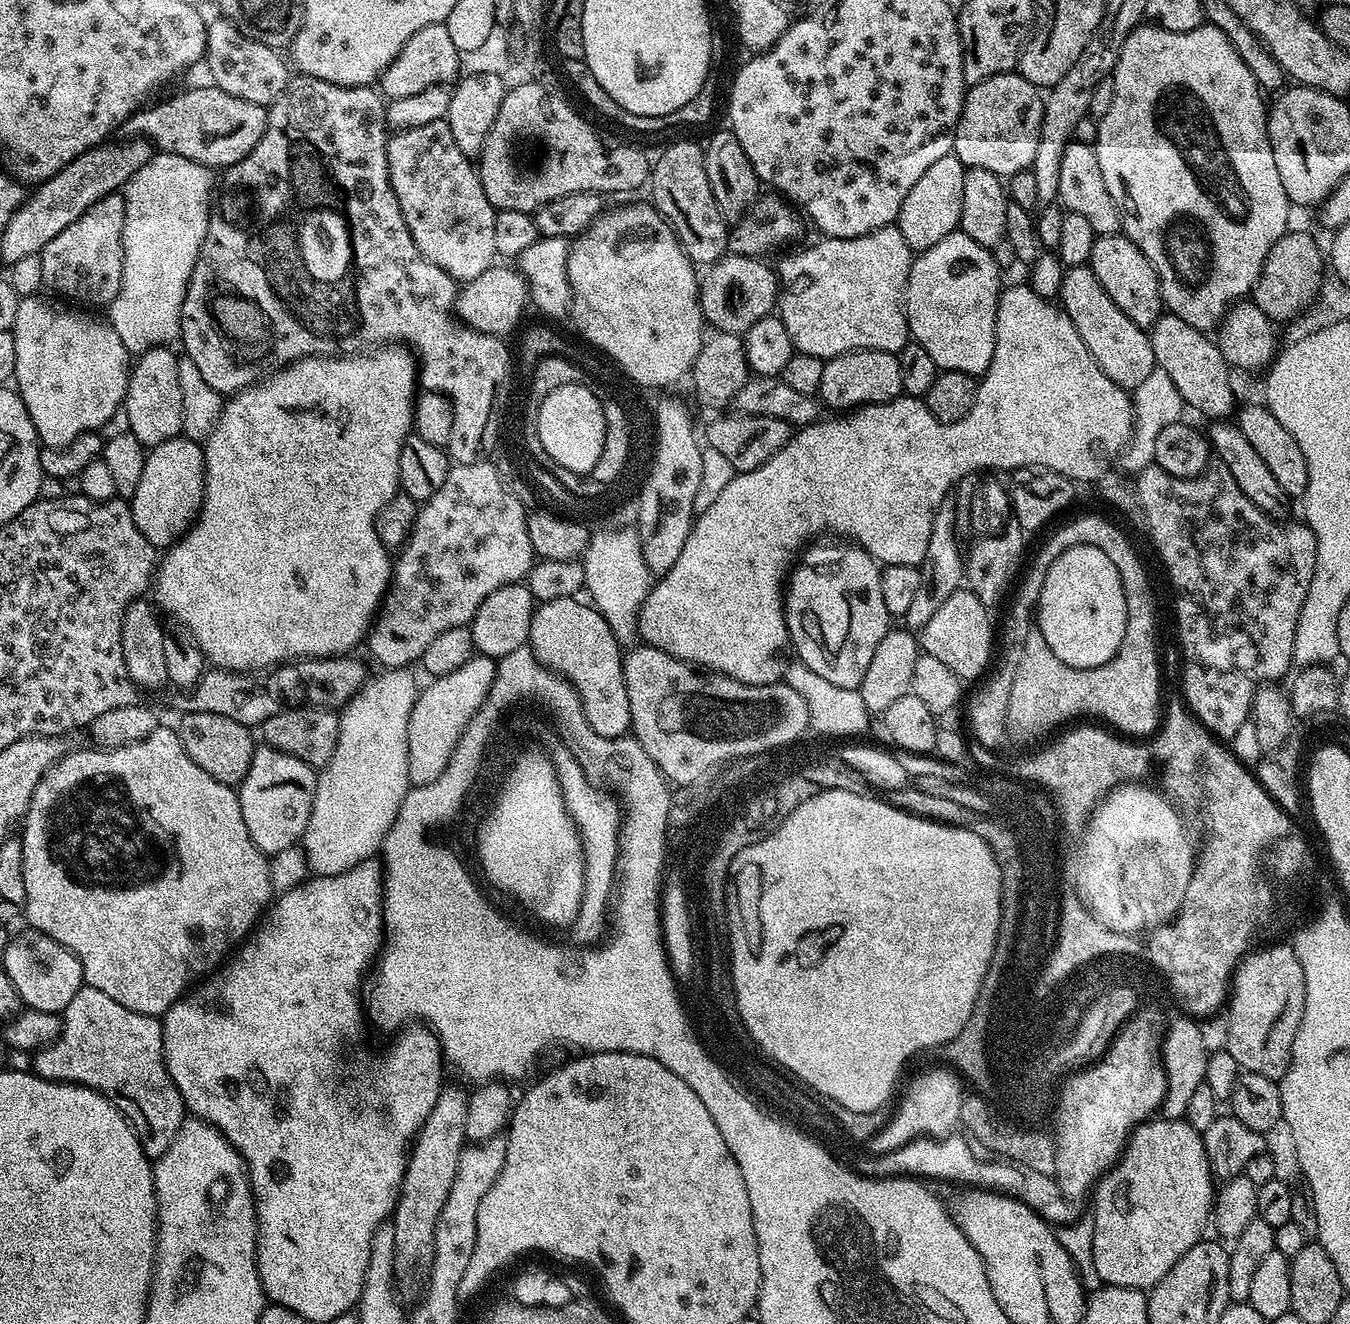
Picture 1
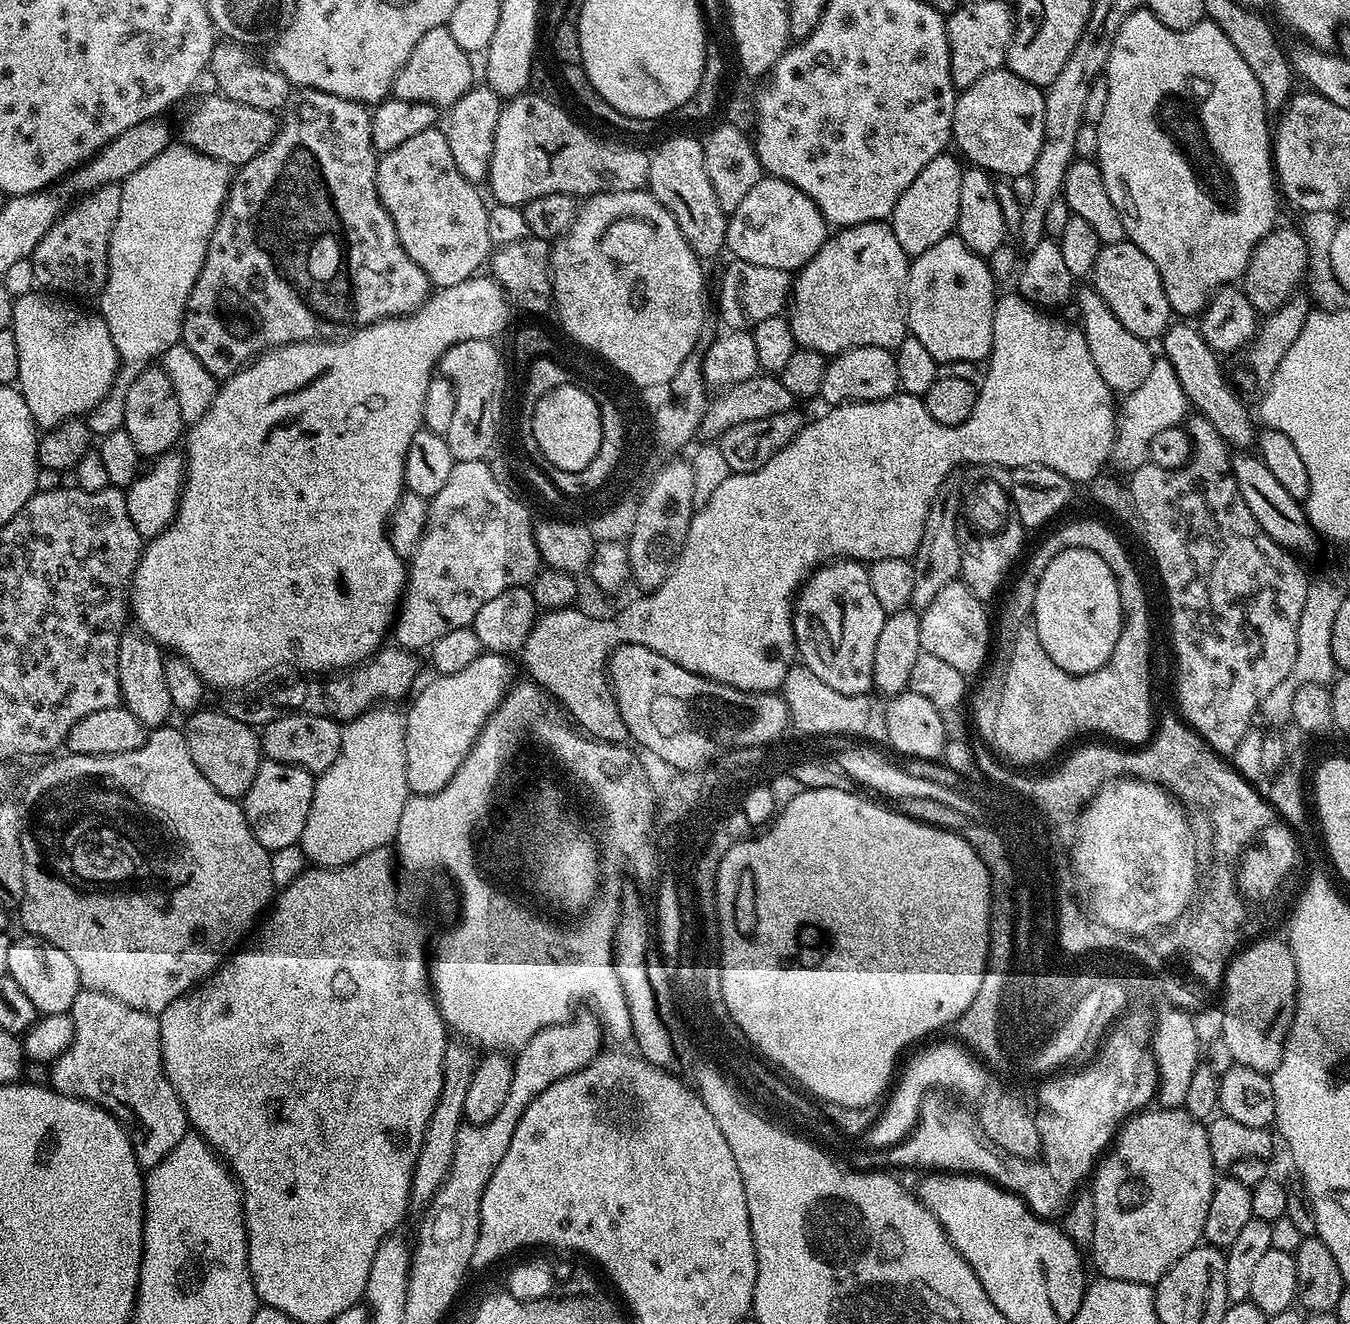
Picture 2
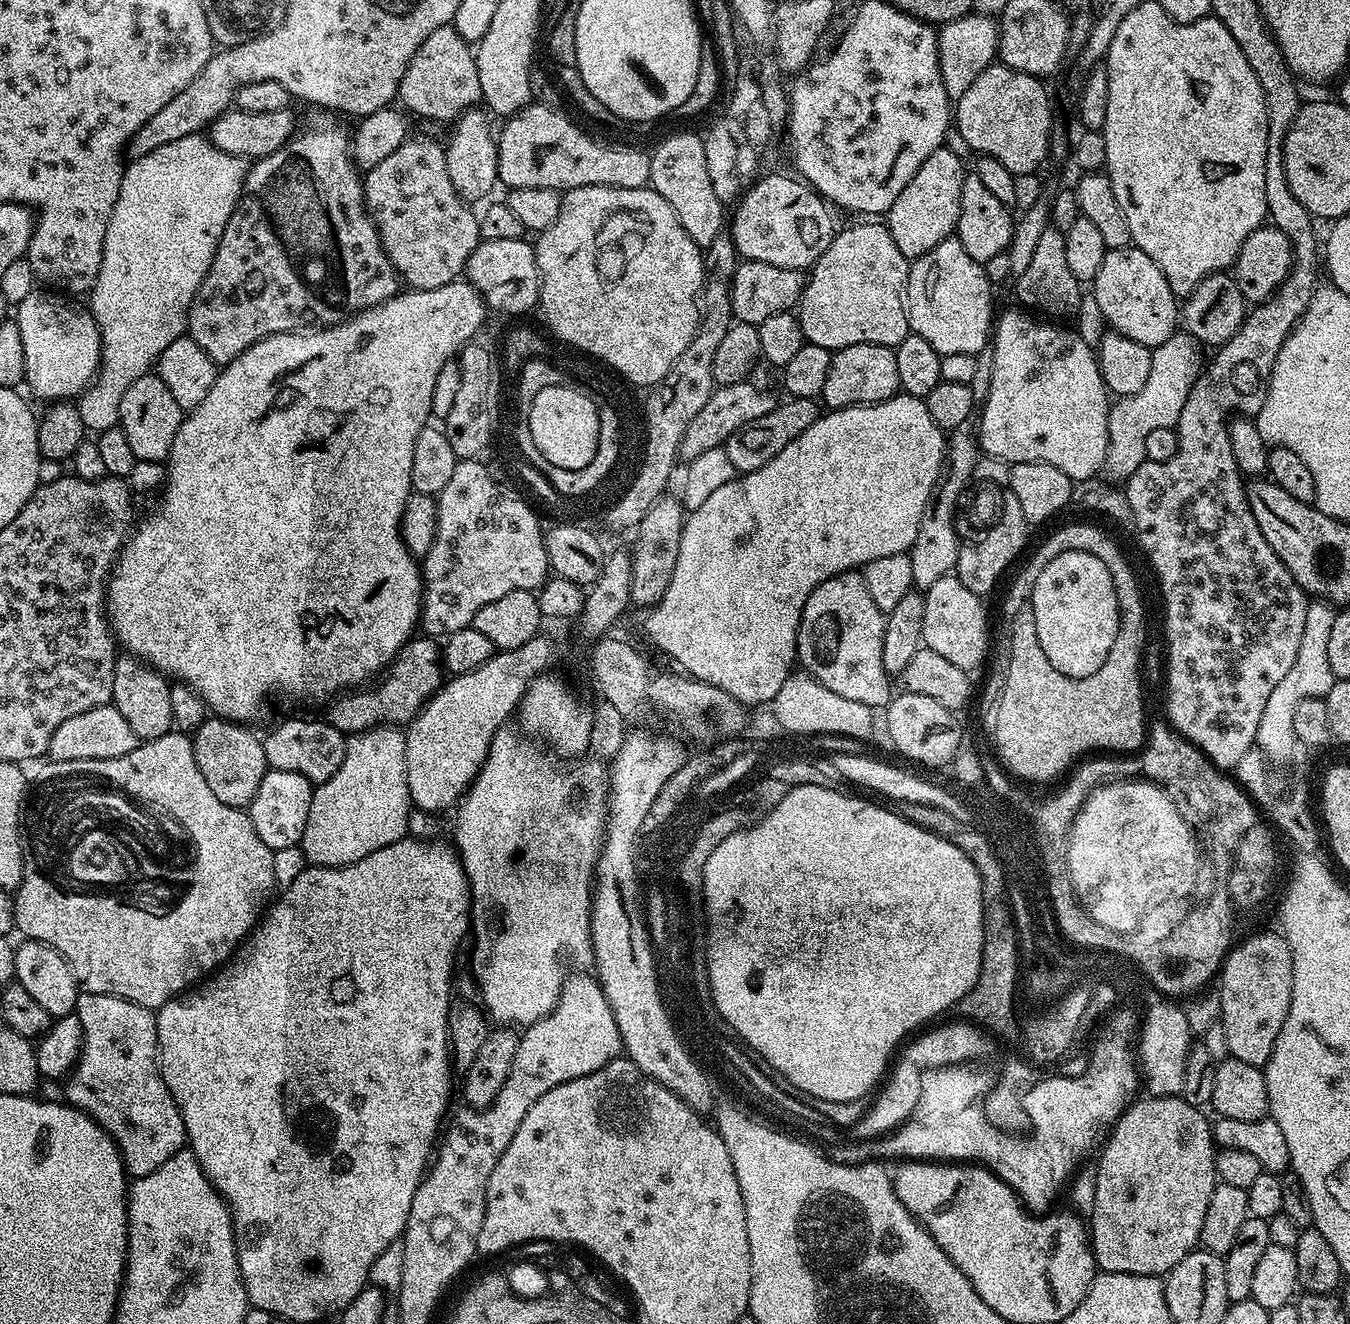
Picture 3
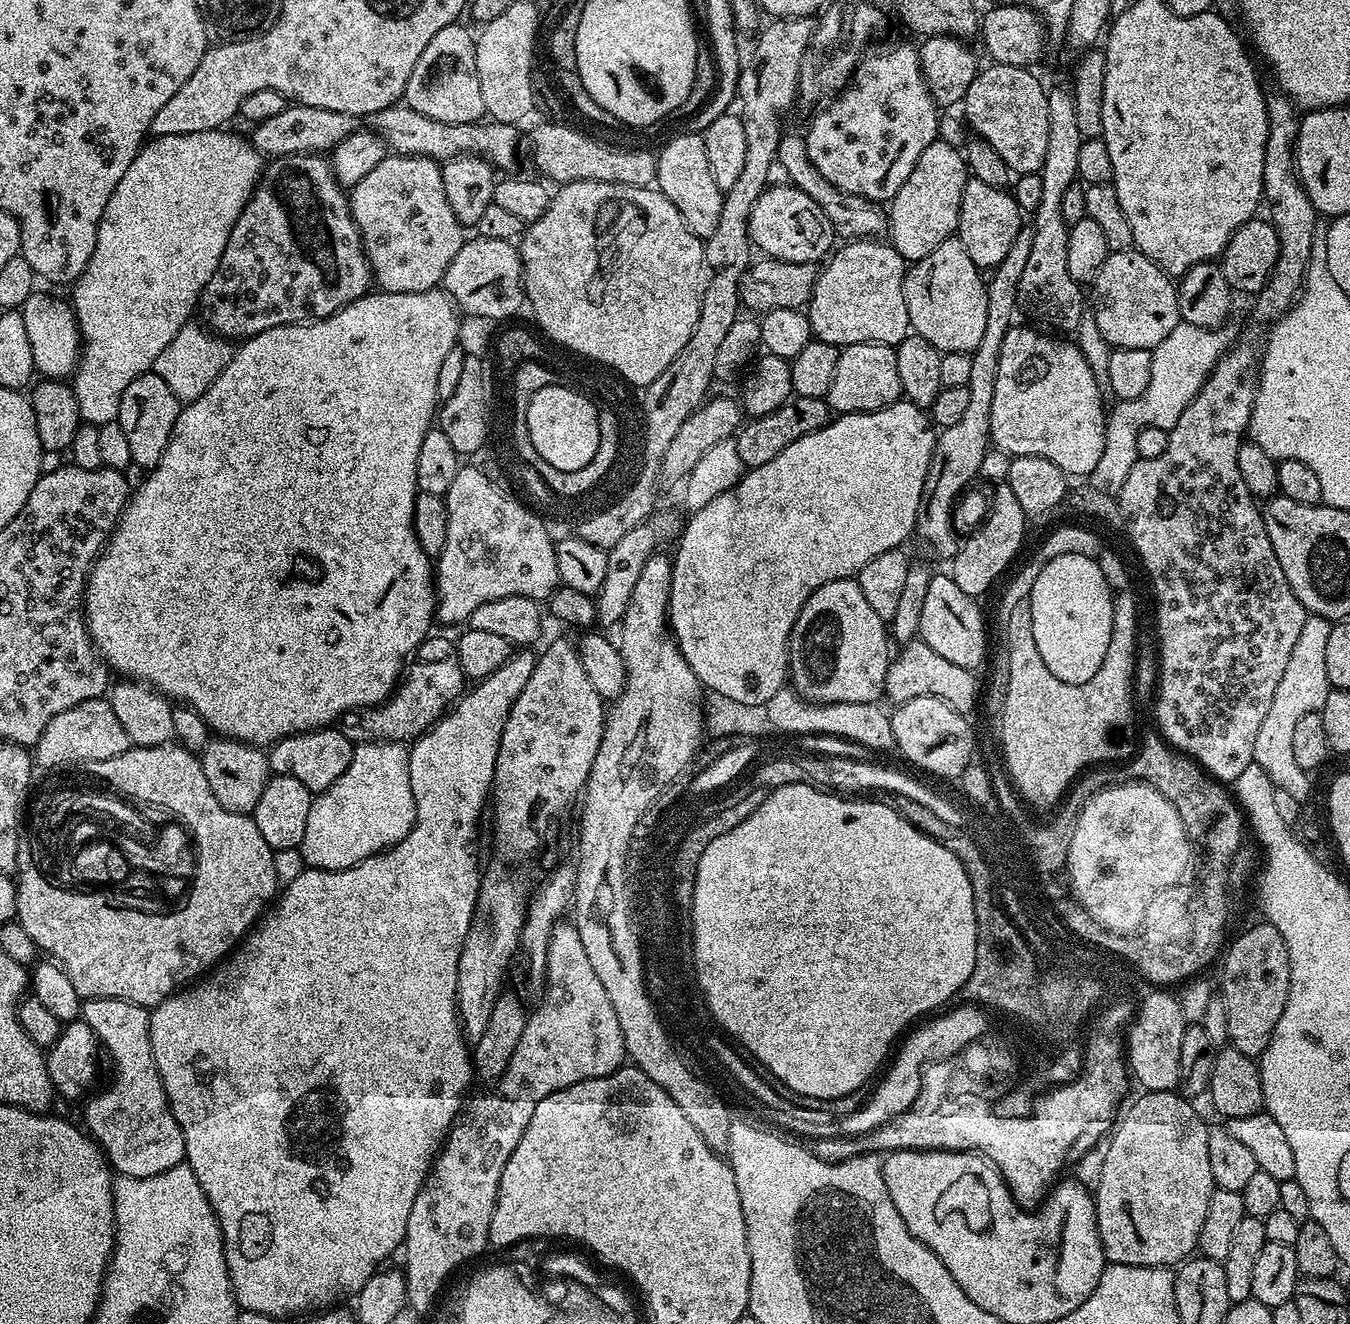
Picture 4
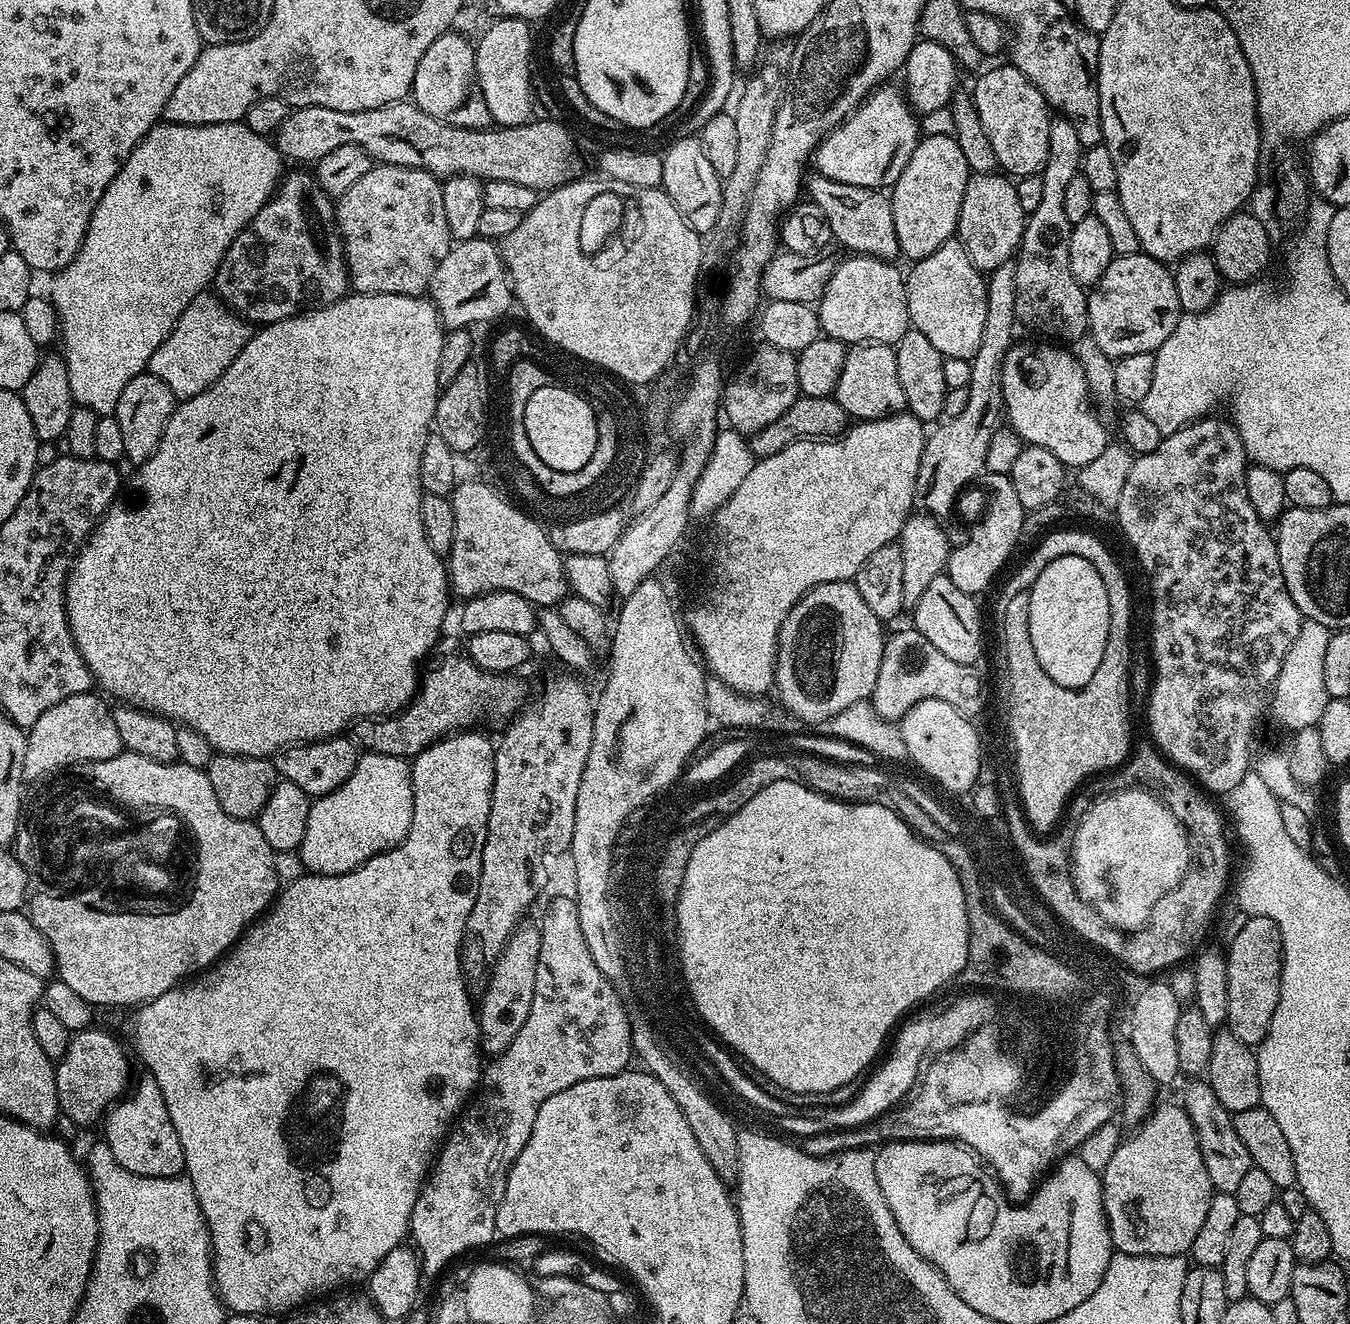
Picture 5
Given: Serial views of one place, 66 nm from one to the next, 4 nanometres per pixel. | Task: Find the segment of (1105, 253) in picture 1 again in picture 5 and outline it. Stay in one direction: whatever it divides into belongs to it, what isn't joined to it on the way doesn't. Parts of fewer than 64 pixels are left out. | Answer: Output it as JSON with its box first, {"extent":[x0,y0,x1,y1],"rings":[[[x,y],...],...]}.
{"extent":[1087,252,1182,358],"rings":[[[1145,252],[1129,256],[1113,255],[1106,274],[1087,293],[1090,338],[1111,358],[1130,354],[1156,353],[1174,334],[1182,309],[1178,290],[1174,290],[1173,269],[1165,261],[1155,260]]]}

